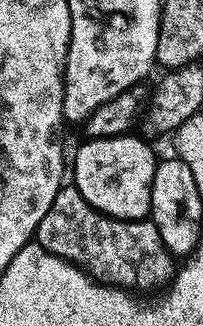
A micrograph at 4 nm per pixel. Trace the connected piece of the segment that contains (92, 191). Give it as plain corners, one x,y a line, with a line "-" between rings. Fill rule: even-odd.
136,134
115,136
114,138
85,139
85,144
76,152
76,161
71,161
70,176
73,176
74,186
99,212
113,216
119,220
143,220
152,211
152,183
158,163
158,156
152,153
152,148
144,140
139,140

